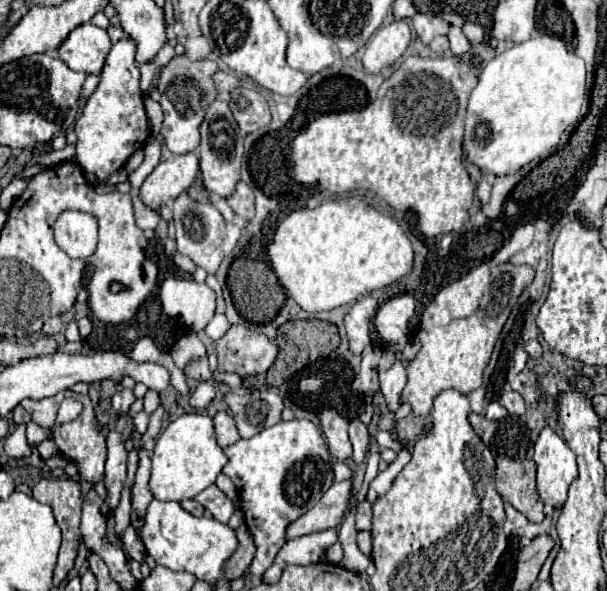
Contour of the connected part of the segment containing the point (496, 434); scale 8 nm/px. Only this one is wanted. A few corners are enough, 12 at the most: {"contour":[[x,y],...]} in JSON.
{"contour":[[511,414],[469,422],[495,456],[497,492],[541,522],[533,444]]}

